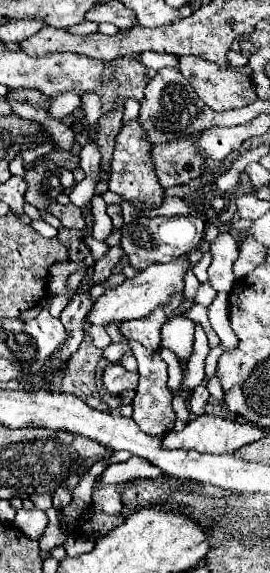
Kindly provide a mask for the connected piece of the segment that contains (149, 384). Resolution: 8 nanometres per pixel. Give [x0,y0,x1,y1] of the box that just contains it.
[126,341,176,437]

